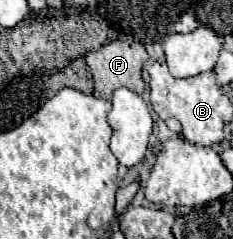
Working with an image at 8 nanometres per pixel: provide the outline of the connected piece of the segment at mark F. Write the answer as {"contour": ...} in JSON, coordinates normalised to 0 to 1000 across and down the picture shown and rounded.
{"contour":[[[472,172],[464,188],[378,222],[361,247],[403,322],[403,406],[481,414],[481,389],[506,364],[549,364],[575,389],[618,381],[601,297],[635,222],[601,180]]]}

